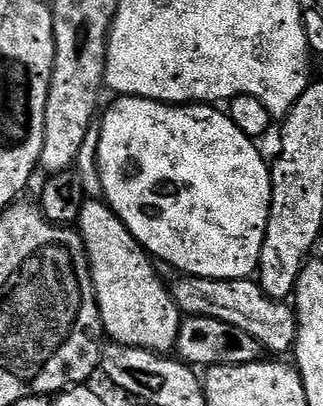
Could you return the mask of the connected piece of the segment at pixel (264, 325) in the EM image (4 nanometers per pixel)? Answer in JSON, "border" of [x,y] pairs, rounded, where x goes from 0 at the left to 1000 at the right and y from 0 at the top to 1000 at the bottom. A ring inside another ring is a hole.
{"border":[[[557,682],[545,707],[529,709],[545,754],[573,778],[663,781],[700,791],[700,800],[737,800],[786,830],[808,857],[842,865],[901,867],[916,850],[916,823],[926,800],[916,796],[916,768],[889,744],[845,736],[820,722],[802,695],[765,687],[610,687]]]}

